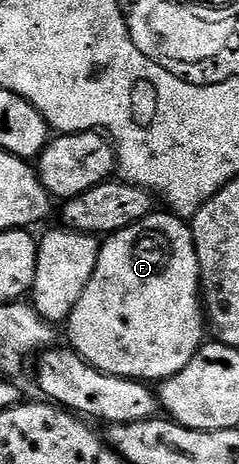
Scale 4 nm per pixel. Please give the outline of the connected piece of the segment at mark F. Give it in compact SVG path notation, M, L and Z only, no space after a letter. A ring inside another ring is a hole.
M163 211L151 212L148 217L141 219L137 223L133 223L133 227L125 227L121 231L110 234L100 244L99 258L97 259L97 267L93 267L93 275L89 279L89 283L85 287L85 291L81 291L81 299L77 299L77 307L73 307L71 316L65 322L67 328L67 337L70 348L74 349L80 357L84 357L86 361L95 369L100 369L103 373L108 373L114 377L130 377L132 381L142 381L144 383L162 383L167 378L177 375L188 363L193 359L193 355L199 350L200 345L204 344L203 325L205 329L205 309L201 304L201 282L199 279L199 260L197 259L197 251L193 243L193 235L191 234L190 224L184 218L170 212Z

